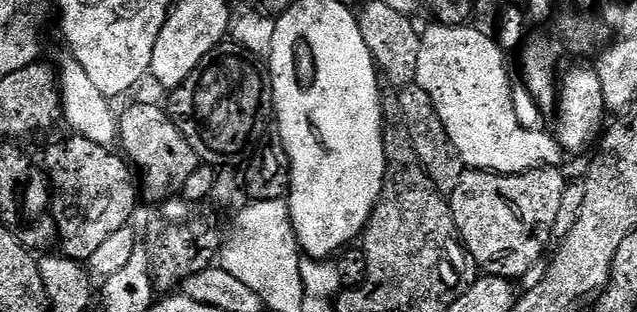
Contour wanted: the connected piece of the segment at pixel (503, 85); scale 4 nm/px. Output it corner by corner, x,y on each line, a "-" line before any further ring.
430,23
427,29
421,30
422,42
420,43
420,59
416,63
416,83
424,91
428,91
428,99
436,107
436,115
440,115
440,123
444,123
444,131
452,143
452,147
458,152
458,158
461,159
463,166
467,170
482,169
485,173
527,173
529,169
540,169
543,167
558,167
563,163
564,152
561,145
553,136
550,137
542,129
525,129
522,121
518,118
518,113
514,110
514,89
510,86
510,73
506,70
507,54
503,52
501,46
493,36
481,33
478,29
470,29
469,24
458,26
446,26
437,23

